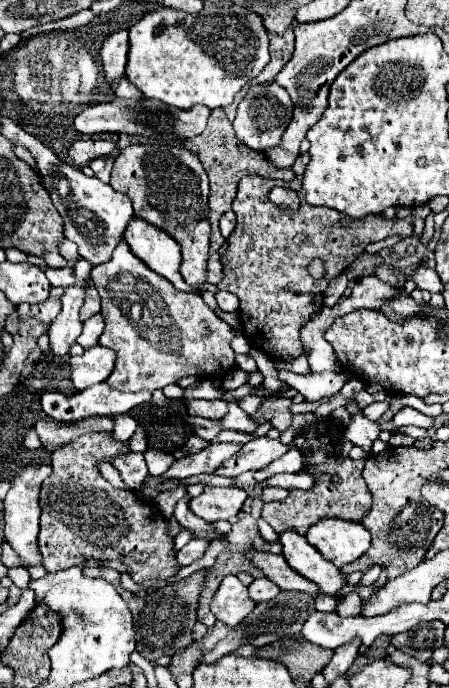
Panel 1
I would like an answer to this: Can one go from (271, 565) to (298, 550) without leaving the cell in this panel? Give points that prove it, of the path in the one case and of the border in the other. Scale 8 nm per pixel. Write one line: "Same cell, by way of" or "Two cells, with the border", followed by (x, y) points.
Two cells, with the border (282, 555), (287, 561), (288, 567), (292, 568), (292, 571), (298, 572), (301, 576), (304, 576), (304, 579), (315, 583), (316, 586)

